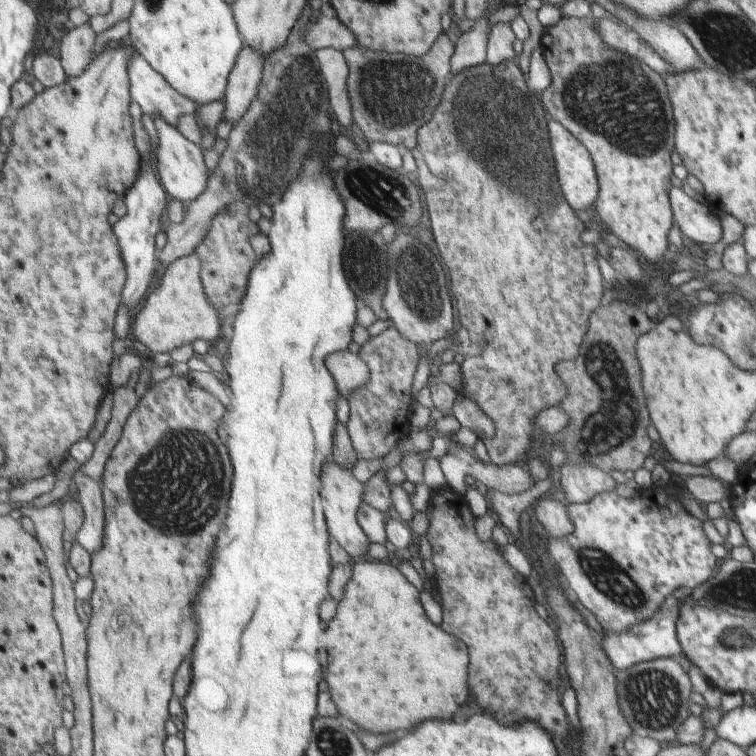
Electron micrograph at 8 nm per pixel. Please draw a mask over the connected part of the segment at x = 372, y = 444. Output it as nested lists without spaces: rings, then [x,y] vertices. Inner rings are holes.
[[[393,327],[384,329],[376,336],[369,336],[369,340],[359,346],[356,355],[367,365],[369,378],[365,386],[351,390],[351,394],[345,398],[349,413],[344,426],[357,460],[385,456],[401,436],[408,434],[408,414],[413,404],[411,378],[421,351]]]

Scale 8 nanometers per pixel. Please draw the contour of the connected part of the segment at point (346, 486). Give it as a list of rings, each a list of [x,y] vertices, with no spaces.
[[[329,460],[329,466],[325,466],[321,474],[321,484],[325,486],[325,490],[321,490],[321,498],[325,498],[325,522],[329,522],[329,534],[333,534],[333,540],[351,559],[365,556],[369,540],[355,520],[355,512],[359,508],[359,502],[362,501],[363,483],[353,477],[351,470],[345,470],[345,466],[337,466]]]

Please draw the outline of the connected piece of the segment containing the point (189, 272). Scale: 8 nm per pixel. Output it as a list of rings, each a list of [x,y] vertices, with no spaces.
[[[195,254],[176,258],[164,270],[160,283],[142,301],[143,307],[133,317],[130,331],[130,344],[152,353],[170,352],[181,344],[189,344],[200,338],[211,344],[219,336],[221,317],[205,298],[200,281],[200,262]]]

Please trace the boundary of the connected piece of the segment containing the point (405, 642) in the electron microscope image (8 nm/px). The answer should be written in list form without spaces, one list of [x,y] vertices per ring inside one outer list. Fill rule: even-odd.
[[[383,560],[353,563],[337,614],[325,630],[325,650],[329,694],[341,696],[335,700],[337,712],[375,734],[407,730],[425,718],[445,720],[469,694],[465,644],[429,622],[415,586]]]

